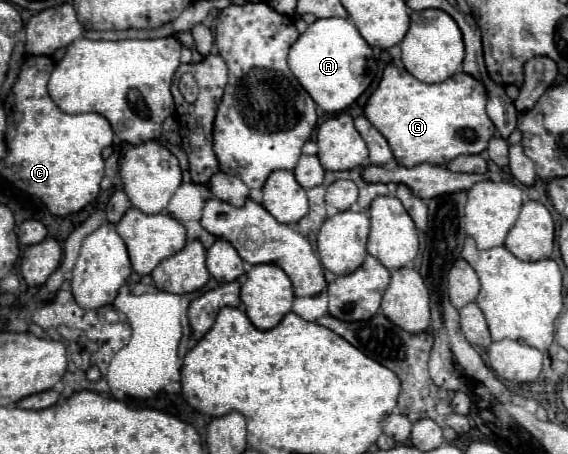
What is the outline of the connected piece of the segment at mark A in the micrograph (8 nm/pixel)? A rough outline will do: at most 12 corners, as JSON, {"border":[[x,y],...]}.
{"border":[[317,19],[293,43],[289,67],[329,113],[377,75],[353,21]]}

